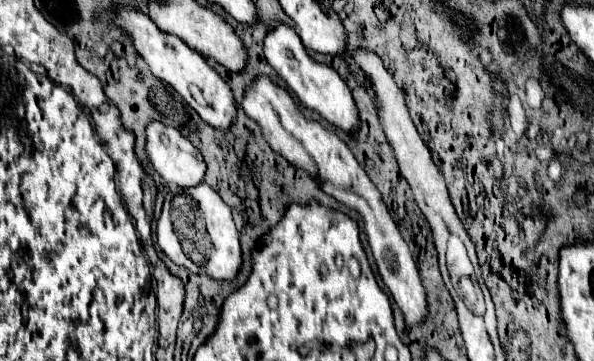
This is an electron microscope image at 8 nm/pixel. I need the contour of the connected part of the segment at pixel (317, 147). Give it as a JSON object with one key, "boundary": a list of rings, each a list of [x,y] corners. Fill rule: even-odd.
{"boundary":[[[259,77],[253,81],[253,87],[249,87],[243,95],[241,107],[261,127],[263,139],[275,153],[283,155],[293,167],[307,171],[311,177],[319,181],[319,189],[323,189],[327,195],[331,195],[333,199],[337,199],[339,203],[347,205],[349,209],[361,215],[363,231],[367,235],[379,275],[383,283],[389,287],[395,303],[403,311],[407,327],[425,321],[427,315],[425,287],[421,283],[411,251],[403,241],[397,225],[393,223],[381,199],[381,193],[371,183],[363,167],[357,163],[349,147],[333,131],[325,129],[319,121],[305,117],[303,111],[297,107],[297,103],[291,99],[291,95],[283,87],[275,85],[269,77]]]}

